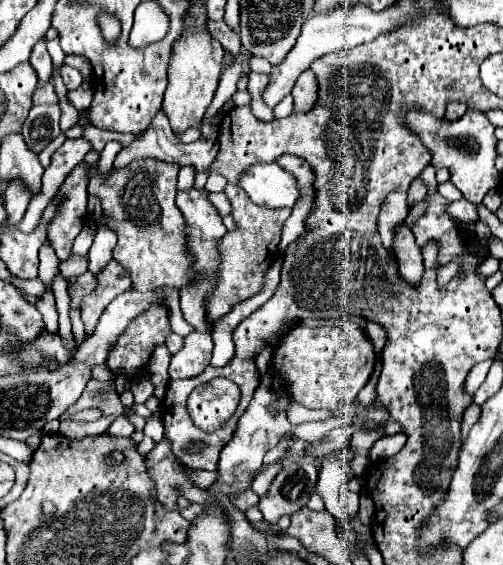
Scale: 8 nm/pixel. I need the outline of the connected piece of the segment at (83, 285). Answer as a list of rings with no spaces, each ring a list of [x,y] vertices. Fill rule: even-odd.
[[[85,271],[83,275],[67,279],[69,283],[69,297],[71,297],[71,309],[81,309],[81,303],[91,291],[95,291],[95,275],[91,271]]]

